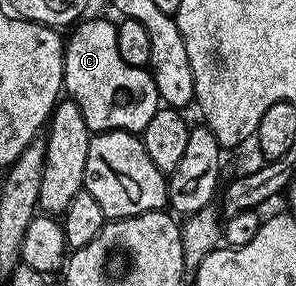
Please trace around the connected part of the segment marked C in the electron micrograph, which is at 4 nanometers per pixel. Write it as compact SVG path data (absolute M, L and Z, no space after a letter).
M82 19L68 34L65 40L65 78L64 91L68 99L73 100L83 113L83 122L87 122L90 133L131 132L141 134L145 131L151 118L155 117L159 107L157 87L153 73L148 67L136 68L123 60L119 54L117 24L109 20Z

